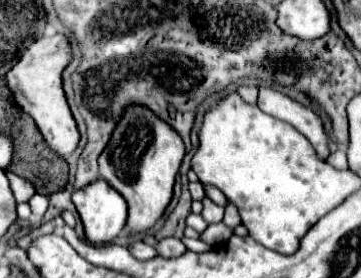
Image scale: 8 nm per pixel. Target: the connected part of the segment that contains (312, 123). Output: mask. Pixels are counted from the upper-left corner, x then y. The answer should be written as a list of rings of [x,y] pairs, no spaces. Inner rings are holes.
[[[265,87],[259,89],[259,103],[257,103],[257,107],[261,111],[269,113],[275,119],[291,123],[317,149],[317,157],[325,159],[329,155],[323,123],[311,109],[305,109],[297,101],[289,99],[287,95],[283,95],[279,91],[273,91],[273,89],[265,89]]]

